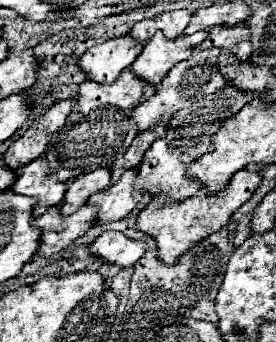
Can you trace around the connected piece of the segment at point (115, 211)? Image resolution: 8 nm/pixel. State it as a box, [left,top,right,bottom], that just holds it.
[89,167,143,223]

